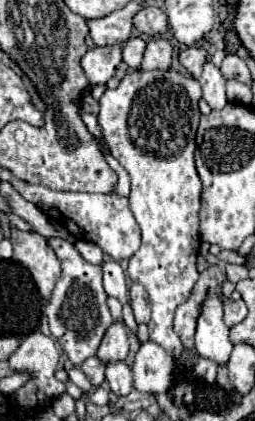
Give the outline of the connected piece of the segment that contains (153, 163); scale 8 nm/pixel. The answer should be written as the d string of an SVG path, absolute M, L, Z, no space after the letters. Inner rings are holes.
M133 71L123 77L117 89L105 89L99 99L101 111L97 115L99 125L103 127L103 135L109 147L109 153L125 167L131 177L131 195L129 209L135 215L141 227L141 247L129 259L127 273L133 283L141 283L151 299L151 321L149 321L149 337L153 343L161 345L173 357L181 357L183 343L177 333L173 333L173 315L175 309L187 301L195 281L199 279L199 271L195 267L197 251L199 251L199 207L201 207L201 179L195 169L193 153L195 153L195 131L199 125L199 99L201 85L197 79L189 75L181 75L177 71Z

